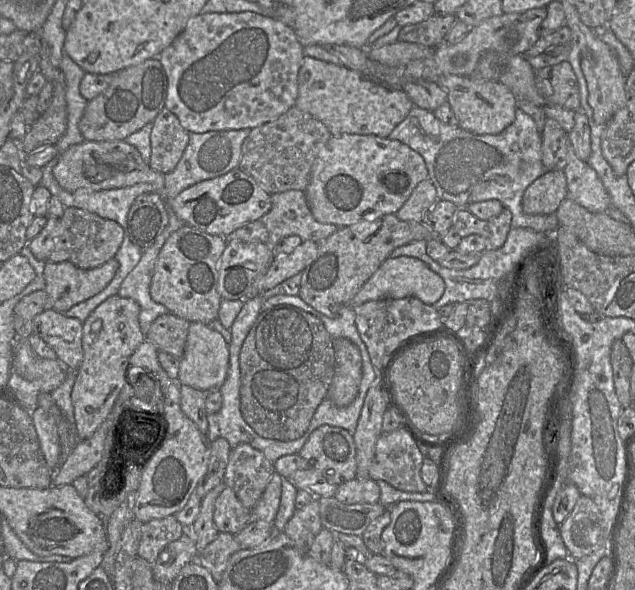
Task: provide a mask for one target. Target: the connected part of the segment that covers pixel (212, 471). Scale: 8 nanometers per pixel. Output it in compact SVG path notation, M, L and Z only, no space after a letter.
M225 438L211 442L211 453L206 474L198 482L195 492L203 499L215 486L224 482L224 473L229 459L230 445Z

